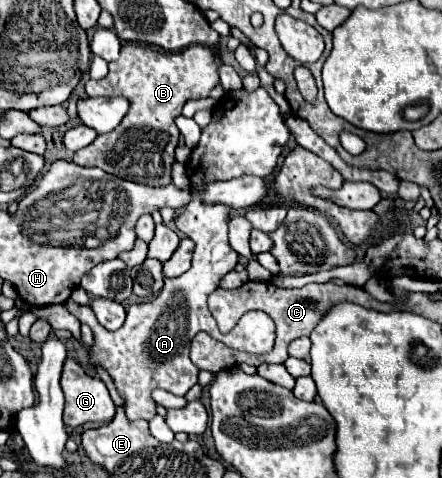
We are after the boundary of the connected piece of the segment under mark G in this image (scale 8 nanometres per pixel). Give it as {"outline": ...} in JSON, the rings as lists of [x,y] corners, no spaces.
{"outline":[[[67,358],[63,364],[61,388],[65,394],[65,414],[67,426],[77,428],[85,422],[111,422],[115,416],[115,404],[107,392],[107,386],[89,376],[79,362]]]}

